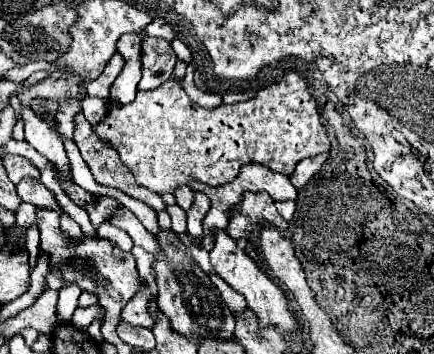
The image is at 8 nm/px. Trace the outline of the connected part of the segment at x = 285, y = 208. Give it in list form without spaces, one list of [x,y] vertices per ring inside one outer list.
[[[278,201],[278,203],[276,203],[276,209],[278,209],[278,213],[280,213],[286,221],[292,221],[294,211],[296,211],[296,201]]]

